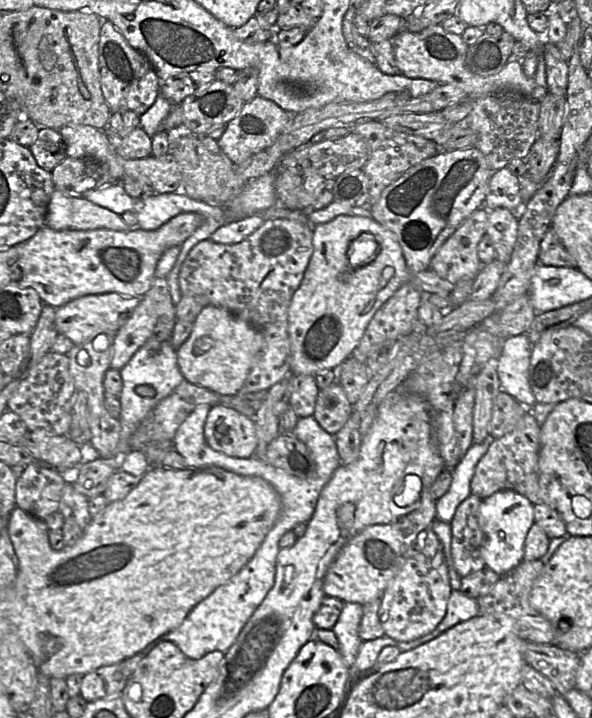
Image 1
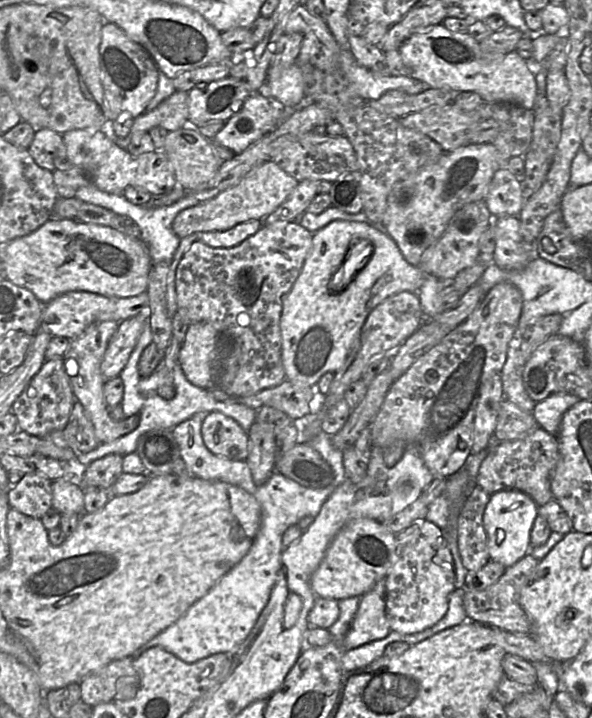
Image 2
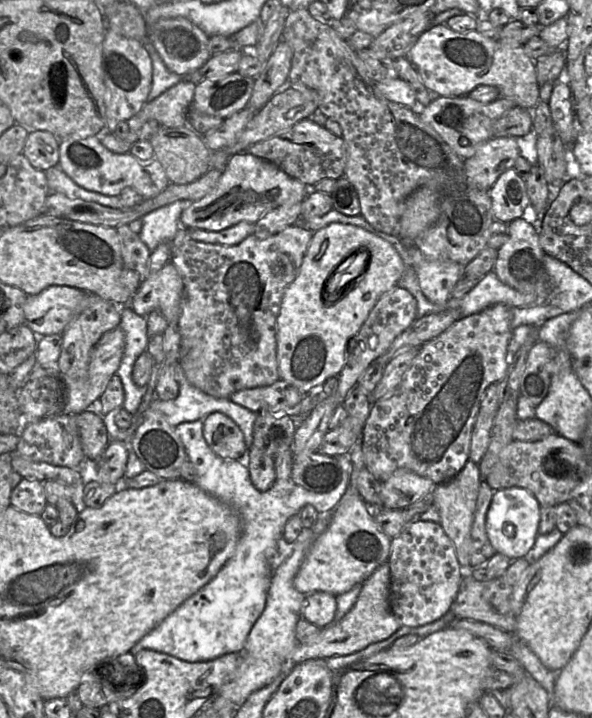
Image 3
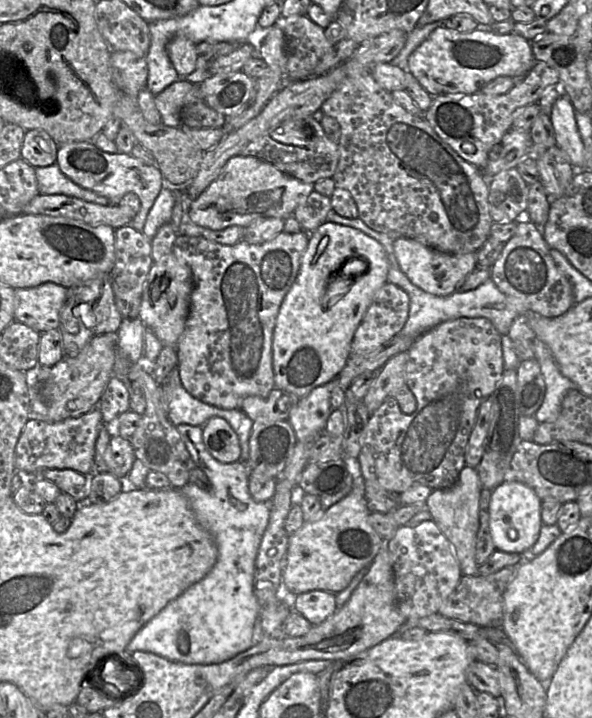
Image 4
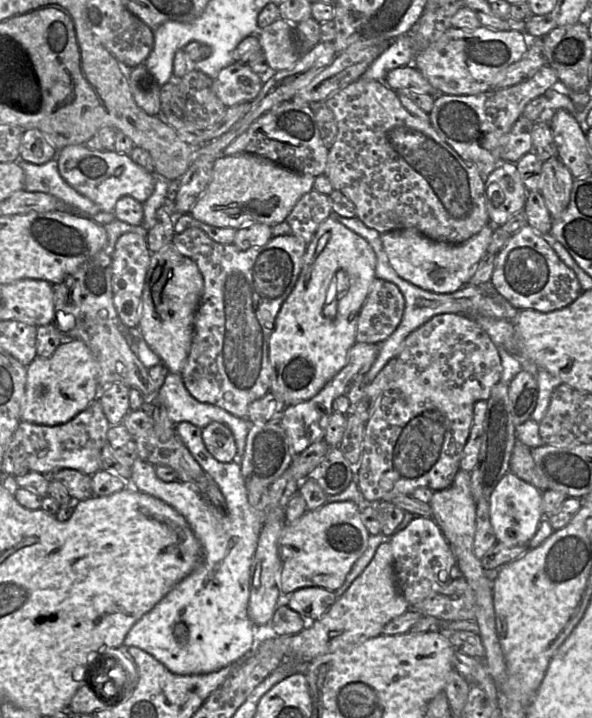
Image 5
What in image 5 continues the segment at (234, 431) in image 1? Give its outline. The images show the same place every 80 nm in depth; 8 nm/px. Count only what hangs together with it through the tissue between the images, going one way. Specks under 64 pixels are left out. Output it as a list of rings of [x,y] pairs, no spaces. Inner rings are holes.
[[[211,422],[202,429],[203,442],[210,454],[219,462],[233,462],[237,446],[230,429],[219,422]]]

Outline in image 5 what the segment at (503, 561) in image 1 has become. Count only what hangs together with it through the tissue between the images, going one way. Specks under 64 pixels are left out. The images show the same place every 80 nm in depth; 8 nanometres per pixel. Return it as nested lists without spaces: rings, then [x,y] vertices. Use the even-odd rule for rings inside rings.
[[[507,472],[489,497],[490,521],[497,541],[506,546],[527,545],[544,519],[541,503],[542,492],[538,488]]]

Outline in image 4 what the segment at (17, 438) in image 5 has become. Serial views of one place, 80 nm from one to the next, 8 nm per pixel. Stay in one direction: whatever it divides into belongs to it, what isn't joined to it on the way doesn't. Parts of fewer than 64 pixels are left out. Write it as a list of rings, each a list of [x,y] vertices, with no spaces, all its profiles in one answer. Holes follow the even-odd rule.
[[[98,406],[84,415],[59,422],[29,418],[15,447],[16,473],[33,477],[45,469],[72,469],[87,477],[92,476],[95,444],[104,424]]]

